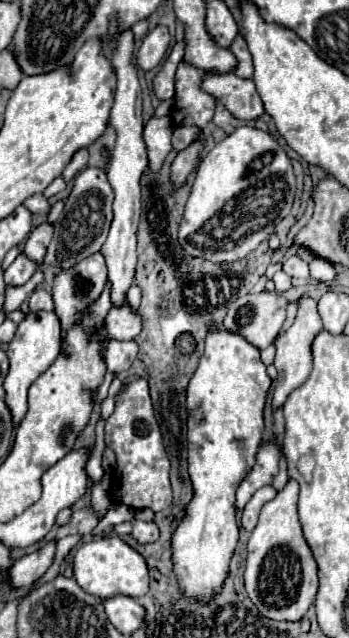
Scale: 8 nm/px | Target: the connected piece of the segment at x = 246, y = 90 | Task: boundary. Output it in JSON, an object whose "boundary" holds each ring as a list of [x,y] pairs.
{"boundary":[[[234,73],[206,75],[200,83],[202,91],[226,105],[236,119],[258,119],[264,113],[260,95],[256,93],[252,79],[240,79]]]}

